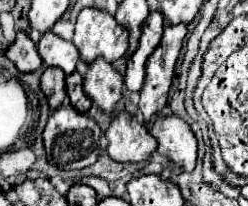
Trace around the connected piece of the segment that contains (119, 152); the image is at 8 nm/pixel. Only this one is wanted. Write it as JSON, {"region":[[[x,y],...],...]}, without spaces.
{"region":[[[126,112],[112,120],[110,128],[106,130],[106,138],[106,152],[116,162],[148,162],[152,152],[156,152],[156,142],[150,136],[146,124],[138,122]]]}

